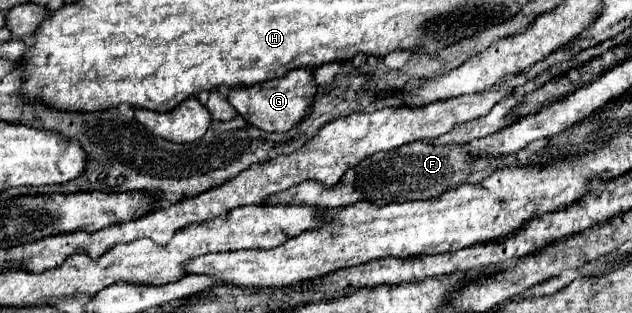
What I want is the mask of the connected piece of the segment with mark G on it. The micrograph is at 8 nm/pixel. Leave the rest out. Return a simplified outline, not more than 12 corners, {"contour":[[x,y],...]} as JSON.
{"contour":[[307,68],[229,92],[265,132],[307,120],[317,84]]}

